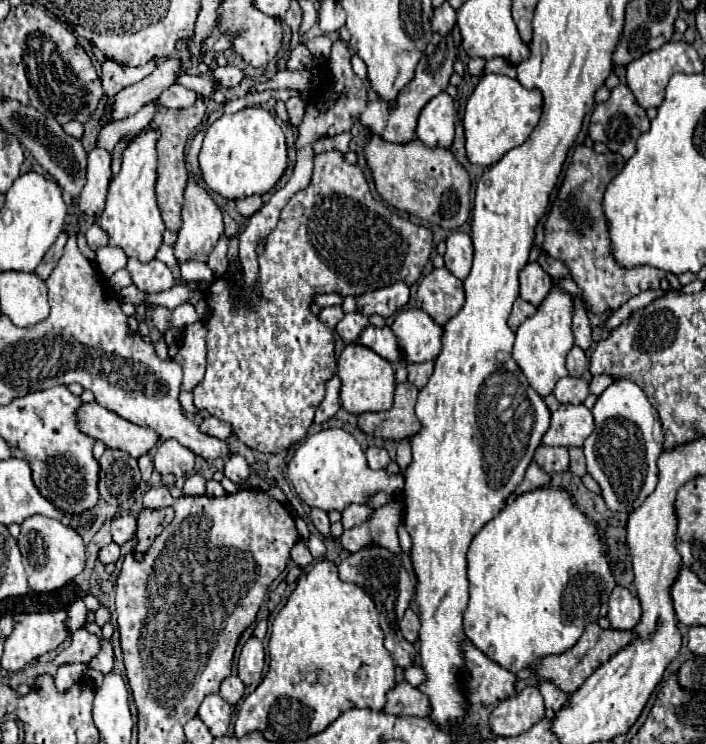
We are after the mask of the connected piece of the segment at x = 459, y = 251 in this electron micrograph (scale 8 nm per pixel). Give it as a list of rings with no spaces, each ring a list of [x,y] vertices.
[[[453,231],[447,237],[447,251],[445,251],[445,267],[457,277],[465,279],[469,275],[473,261],[473,243],[471,235],[463,231]]]

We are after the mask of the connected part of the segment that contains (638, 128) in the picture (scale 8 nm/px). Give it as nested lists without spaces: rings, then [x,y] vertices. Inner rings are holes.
[[[617,85],[611,91],[611,97],[603,103],[599,103],[591,115],[589,121],[589,137],[597,143],[605,143],[613,153],[619,153],[625,161],[635,153],[635,141],[637,137],[647,129],[647,115],[645,109],[641,109],[635,101],[635,95],[629,91],[627,85]]]

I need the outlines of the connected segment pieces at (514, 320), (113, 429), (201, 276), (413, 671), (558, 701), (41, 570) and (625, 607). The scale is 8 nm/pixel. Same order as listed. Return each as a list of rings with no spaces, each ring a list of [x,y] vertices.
[[[521,297],[515,301],[515,305],[513,305],[513,313],[511,313],[511,317],[509,317],[509,327],[513,329],[513,331],[517,331],[517,327],[529,317],[529,315],[535,315],[535,307],[531,305],[531,303],[527,303],[527,301],[523,301]]]
[[[85,403],[77,411],[77,423],[83,433],[101,439],[111,449],[121,449],[135,459],[147,455],[159,441],[159,435],[151,427],[139,427],[125,421],[99,403]]]
[[[185,261],[179,267],[183,269],[183,281],[211,281],[213,279],[213,271],[209,269],[207,263]]]
[[[413,663],[411,667],[405,669],[405,679],[407,679],[413,687],[417,687],[417,685],[421,685],[421,683],[425,681],[425,673],[423,673],[423,669],[421,669],[417,663]]]
[[[543,681],[543,683],[539,683],[539,691],[541,691],[541,695],[543,695],[543,699],[545,699],[545,707],[547,709],[551,709],[551,711],[559,711],[563,705],[565,705],[565,701],[567,701],[567,693],[563,693],[561,689],[557,689],[553,683],[549,683],[549,681]]]
[[[33,515],[21,523],[21,533],[17,537],[21,555],[25,559],[25,569],[29,575],[29,587],[37,593],[49,593],[71,579],[75,579],[85,567],[85,547],[83,539],[73,527],[61,523],[59,519]]]
[[[617,585],[609,597],[607,619],[613,629],[633,629],[641,619],[641,605],[629,589]]]

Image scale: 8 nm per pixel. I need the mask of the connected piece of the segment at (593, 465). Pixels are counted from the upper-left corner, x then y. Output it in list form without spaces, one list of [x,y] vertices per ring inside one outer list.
[[[617,379],[613,381],[595,401],[591,407],[595,429],[583,443],[583,453],[587,461],[587,473],[593,475],[593,479],[603,489],[603,499],[611,511],[633,511],[639,507],[647,495],[657,485],[657,457],[663,451],[663,429],[661,419],[655,411],[655,407],[649,403],[647,395],[629,379]]]

